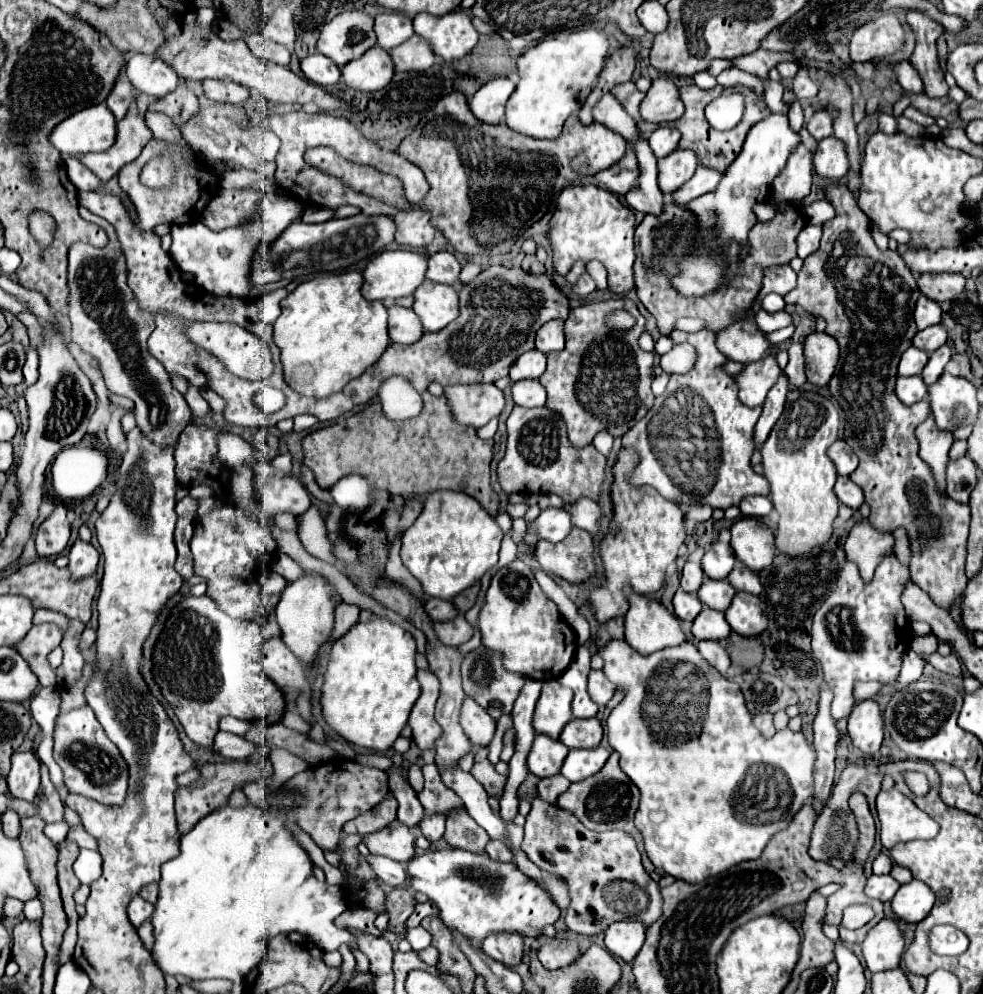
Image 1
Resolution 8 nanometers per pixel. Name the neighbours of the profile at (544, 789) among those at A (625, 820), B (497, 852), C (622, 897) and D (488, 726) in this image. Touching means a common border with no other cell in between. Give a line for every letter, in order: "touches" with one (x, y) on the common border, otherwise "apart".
A: touches (562, 793)
B: apart
C: touches (544, 799)
D: apart

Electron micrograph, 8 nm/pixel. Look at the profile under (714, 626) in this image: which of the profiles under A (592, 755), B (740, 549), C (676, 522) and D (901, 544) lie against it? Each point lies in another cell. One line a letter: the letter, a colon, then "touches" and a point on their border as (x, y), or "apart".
A: apart
B: apart
C: apart
D: apart

